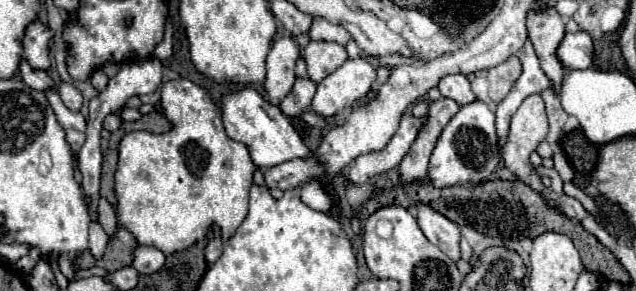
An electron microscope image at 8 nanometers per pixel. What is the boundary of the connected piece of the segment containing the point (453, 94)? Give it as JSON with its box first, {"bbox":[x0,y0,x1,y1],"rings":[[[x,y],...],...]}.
{"bbox":[438,74,476,106],"rings":[[[464,74],[444,76],[442,82],[438,82],[438,88],[444,98],[452,98],[454,102],[458,102],[458,106],[466,106],[476,100],[472,86],[470,86],[470,80]]]}

